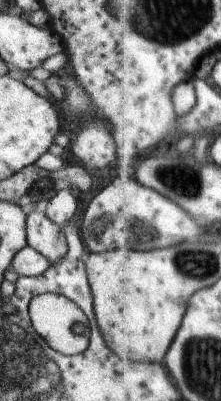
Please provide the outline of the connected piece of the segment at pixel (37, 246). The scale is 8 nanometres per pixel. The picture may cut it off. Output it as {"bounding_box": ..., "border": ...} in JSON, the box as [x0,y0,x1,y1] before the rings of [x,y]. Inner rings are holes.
{"bounding_box":[26,211,68,267],"border":[[[37,211],[26,217],[26,245],[38,254],[43,254],[48,267],[53,266],[68,250],[61,227],[49,221],[43,212]]]}

